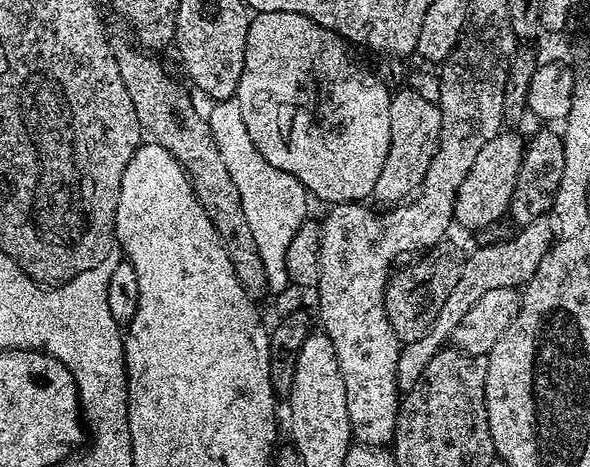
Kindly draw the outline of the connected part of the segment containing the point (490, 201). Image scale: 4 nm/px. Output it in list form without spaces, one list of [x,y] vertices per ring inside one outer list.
[[[503,130],[499,132],[480,154],[476,154],[476,162],[472,162],[472,170],[458,191],[454,203],[454,218],[466,228],[486,228],[497,222],[501,216],[507,215],[512,192],[522,166],[524,140],[514,132]]]

